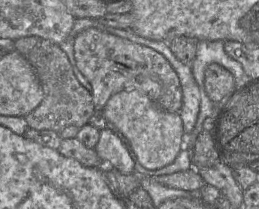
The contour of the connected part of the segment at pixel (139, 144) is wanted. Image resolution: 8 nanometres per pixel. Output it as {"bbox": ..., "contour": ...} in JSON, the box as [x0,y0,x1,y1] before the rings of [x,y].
{"bbox":[103,90,185,170],"contour":[[[124,90],[114,94],[104,106],[103,114],[107,127],[129,144],[145,169],[155,170],[171,164],[185,147],[185,133],[180,115],[163,110],[141,91]]]}

